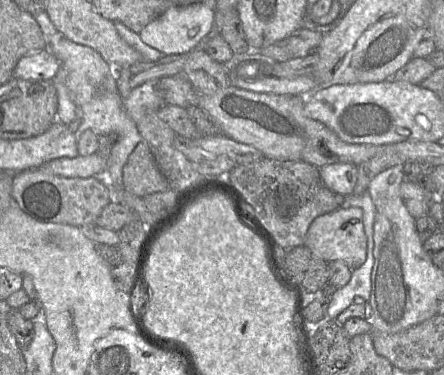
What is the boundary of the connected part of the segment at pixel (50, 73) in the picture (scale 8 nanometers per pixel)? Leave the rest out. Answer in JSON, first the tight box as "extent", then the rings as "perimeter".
{"extent":[13,49,60,81],"perimeter":[[[48,49],[22,57],[17,63],[13,78],[51,81],[60,69],[57,57]]]}

